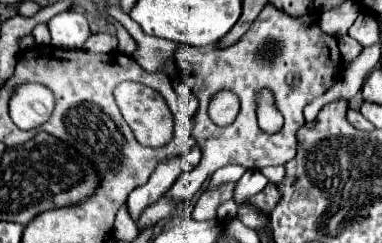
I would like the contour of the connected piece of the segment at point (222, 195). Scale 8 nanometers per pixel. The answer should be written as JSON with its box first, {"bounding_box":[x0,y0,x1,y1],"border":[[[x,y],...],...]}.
{"bounding_box":[190,184,234,220],"border":[[[228,184],[228,186],[222,186],[220,190],[212,190],[212,192],[202,192],[202,196],[198,198],[196,206],[192,208],[190,216],[194,220],[212,220],[216,218],[216,210],[222,202],[230,200],[232,198],[232,190],[234,190],[234,184]]]}

